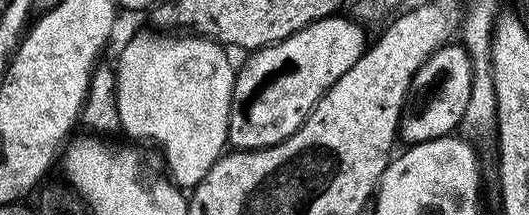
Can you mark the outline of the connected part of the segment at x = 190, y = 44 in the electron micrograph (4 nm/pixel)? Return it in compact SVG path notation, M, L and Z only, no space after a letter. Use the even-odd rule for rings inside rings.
M169 31L152 32L135 34L117 57L118 118L123 133L129 136L126 138L137 143L154 141L165 152L165 161L169 164L167 173L174 185L192 187L205 178L207 171L211 171L229 145L229 112L235 65L229 62L225 54L228 52L208 37L174 35Z

